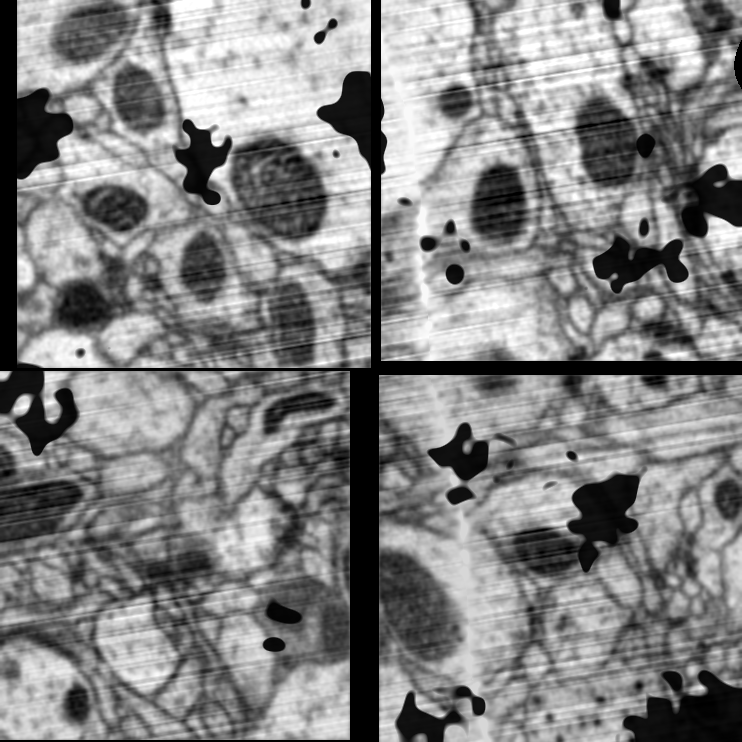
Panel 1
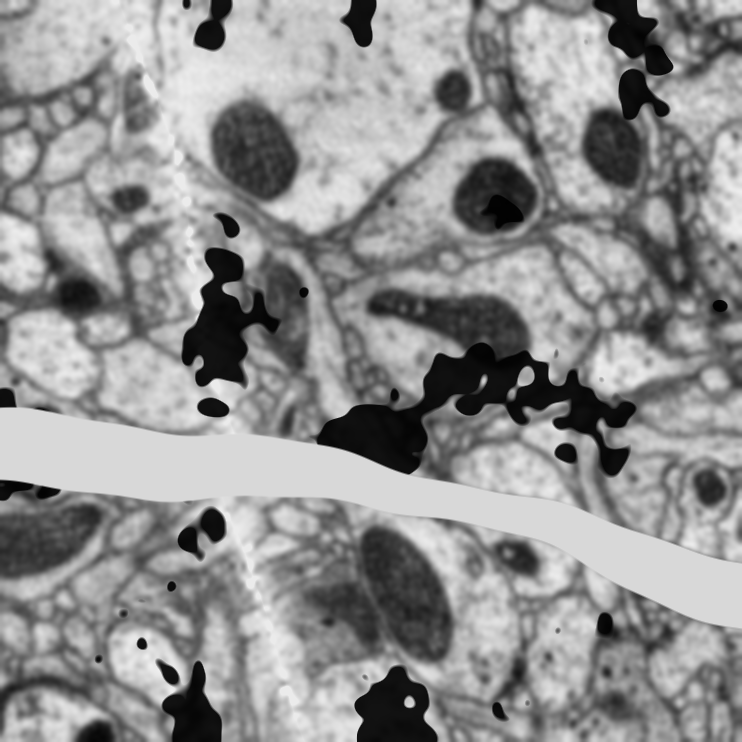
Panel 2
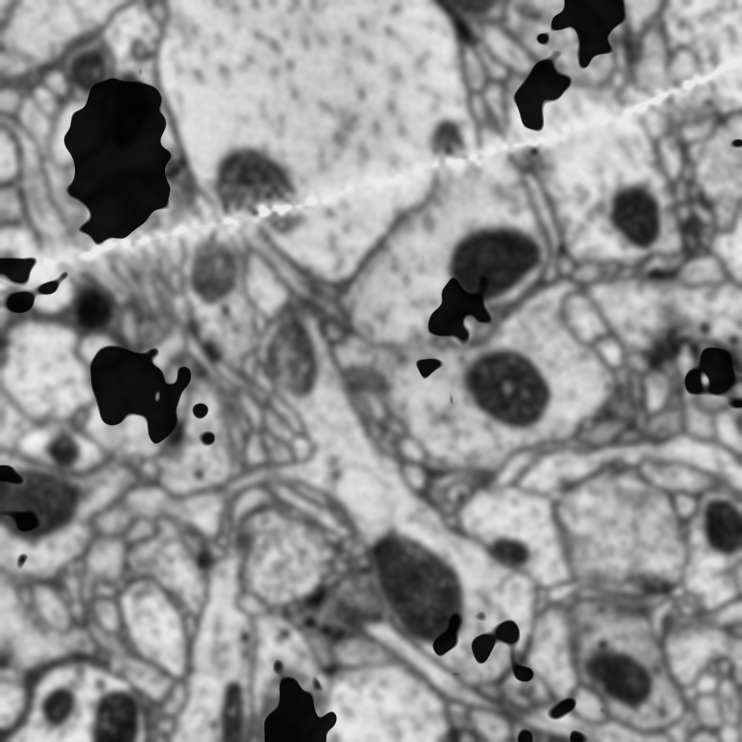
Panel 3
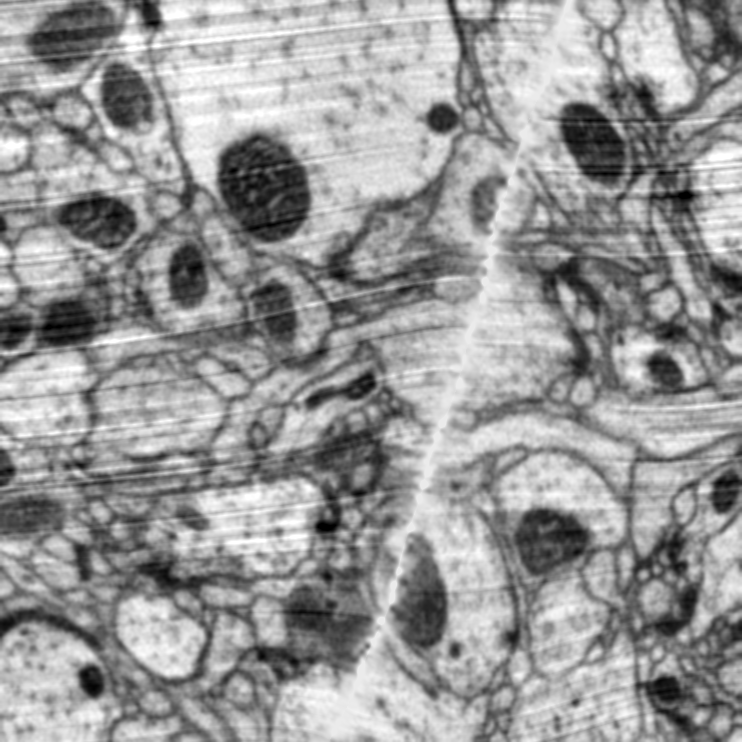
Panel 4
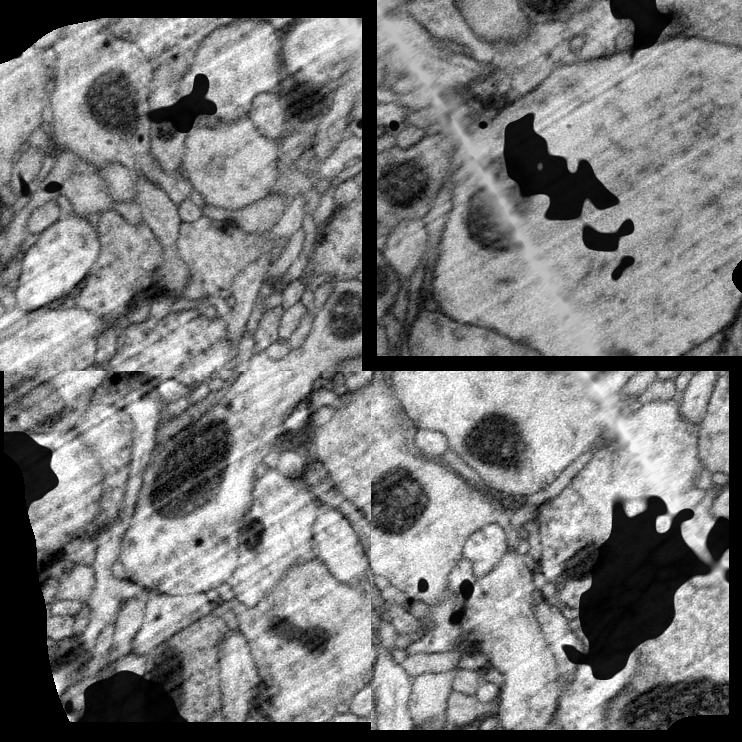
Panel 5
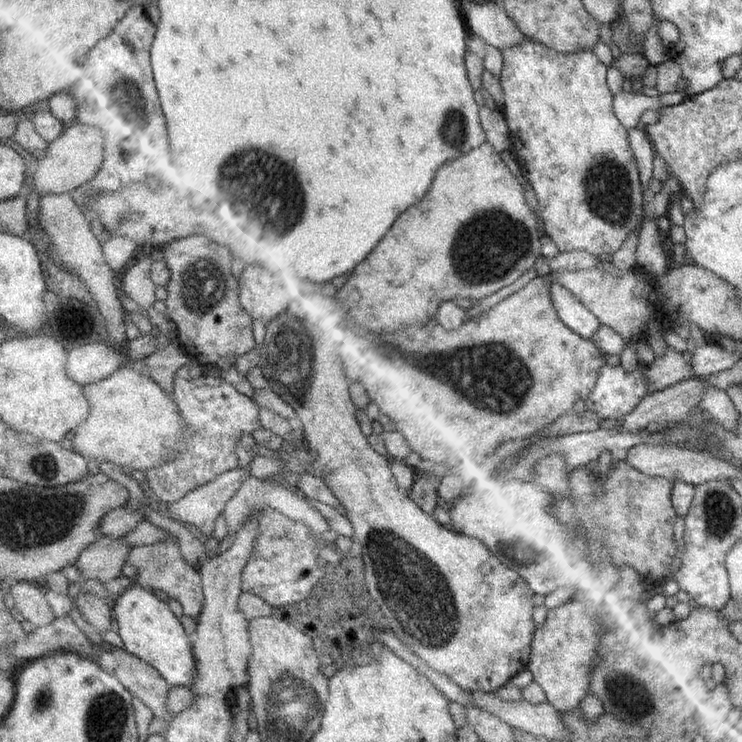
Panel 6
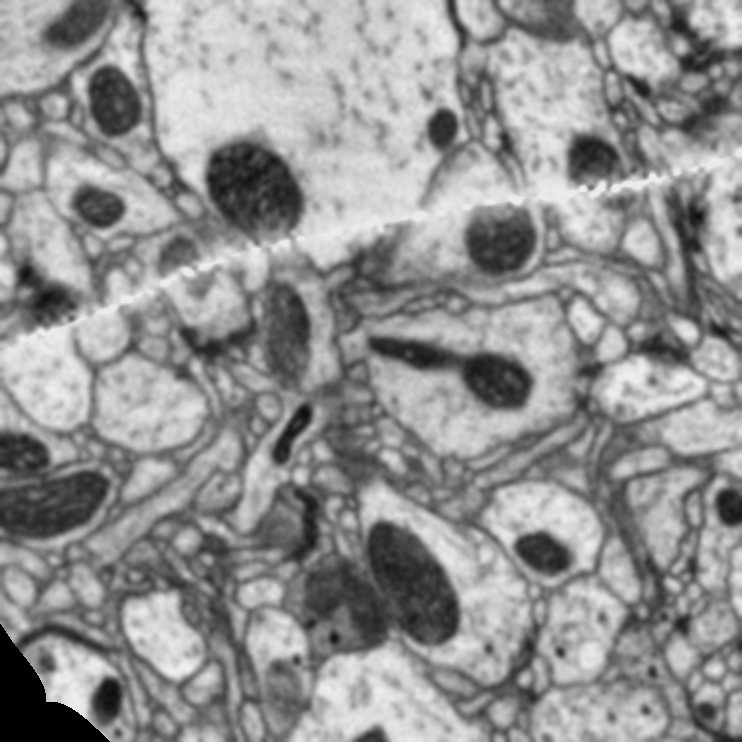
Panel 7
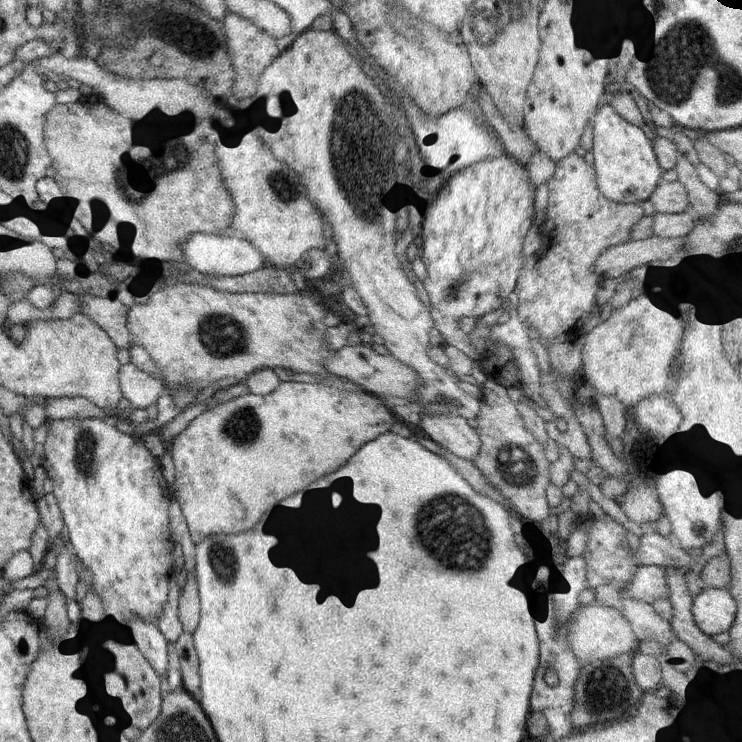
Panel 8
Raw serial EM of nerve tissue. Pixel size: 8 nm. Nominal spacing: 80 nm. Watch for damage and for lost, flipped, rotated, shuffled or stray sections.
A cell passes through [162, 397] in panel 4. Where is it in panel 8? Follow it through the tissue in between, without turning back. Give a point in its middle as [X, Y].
[631, 350]

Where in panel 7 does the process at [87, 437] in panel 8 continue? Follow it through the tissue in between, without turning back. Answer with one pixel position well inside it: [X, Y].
[548, 89]

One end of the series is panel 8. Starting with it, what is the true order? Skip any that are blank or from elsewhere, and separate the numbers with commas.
8, 5, 3, 6, 2, 7, 1, 4

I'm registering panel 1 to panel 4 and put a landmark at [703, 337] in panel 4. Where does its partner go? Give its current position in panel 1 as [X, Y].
[695, 332]

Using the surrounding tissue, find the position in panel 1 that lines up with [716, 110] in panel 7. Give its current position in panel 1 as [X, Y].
[732, 87]

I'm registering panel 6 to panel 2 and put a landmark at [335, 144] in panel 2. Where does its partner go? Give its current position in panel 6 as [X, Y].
[344, 183]

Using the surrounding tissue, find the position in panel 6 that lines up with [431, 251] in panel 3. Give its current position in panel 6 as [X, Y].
[429, 246]

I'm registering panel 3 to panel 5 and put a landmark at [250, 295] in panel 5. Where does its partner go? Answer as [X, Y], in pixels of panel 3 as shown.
[244, 456]

